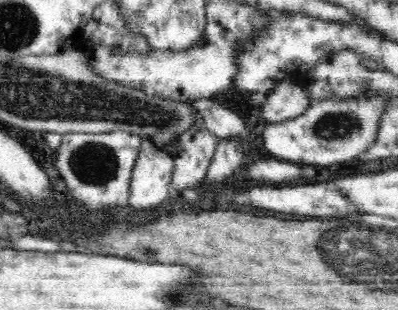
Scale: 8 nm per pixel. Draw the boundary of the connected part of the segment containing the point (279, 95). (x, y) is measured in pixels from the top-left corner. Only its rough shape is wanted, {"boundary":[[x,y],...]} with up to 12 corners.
{"boundary":[[285,80],[266,95],[260,122],[296,119],[310,107],[306,88]]}

